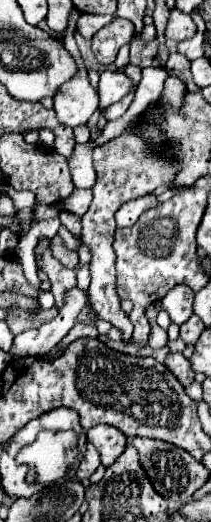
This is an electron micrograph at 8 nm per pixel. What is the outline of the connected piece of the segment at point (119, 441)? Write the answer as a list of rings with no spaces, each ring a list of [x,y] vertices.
[[[105,424],[89,428],[87,430],[87,440],[99,450],[103,466],[113,464],[119,458],[119,454],[123,452],[125,444],[127,444],[125,434],[121,434],[119,430],[113,430],[113,426]]]

